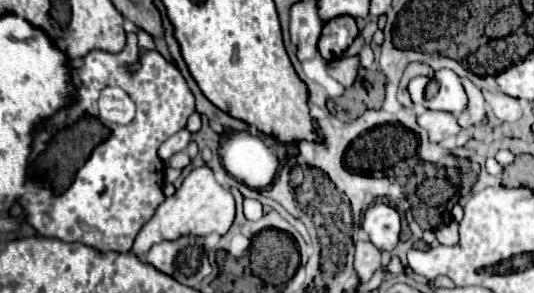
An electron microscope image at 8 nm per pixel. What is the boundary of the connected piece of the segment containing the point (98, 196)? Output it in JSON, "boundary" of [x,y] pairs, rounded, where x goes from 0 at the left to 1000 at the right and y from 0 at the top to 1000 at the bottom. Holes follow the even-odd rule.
{"boundary":[[[243,106],[240,113],[240,147],[225,181],[199,181],[199,174],[169,174],[157,195],[157,215],[150,229],[139,229],[131,242],[131,283],[139,283],[142,304],[142,406],[154,386],[176,392],[184,406],[184,317],[191,311],[191,297],[199,290],[221,290],[228,297],[258,358],[255,399],[251,413],[243,413],[240,427],[213,427],[213,420],[199,420],[199,433],[206,440],[206,468],[202,481],[195,481],[191,495],[184,495],[169,543],[146,577],[142,611],[135,618],[135,631],[105,666],[94,645],[94,625],[86,604],[64,604],[60,638],[49,638],[49,652],[37,672],[37,700],[45,713],[45,741],[49,761],[56,761],[75,802],[82,809],[105,809],[116,823],[146,823],[157,836],[169,836],[184,857],[221,857],[221,863],[240,863],[258,788],[266,782],[266,768],[288,734],[292,706],[311,679],[303,631],[307,631],[307,549],[296,536],[296,502],[300,488],[307,488],[315,468],[322,468],[326,454],[333,454],[337,440],[348,433],[352,399],[363,386],[363,324],[356,317],[348,270],[337,256],[337,242],[315,215],[296,174],[273,174],[270,188],[262,188],[262,160],[258,160],[258,133],[255,113]],[[247,208],[262,208],[262,235],[255,249],[240,249],[240,235],[232,229],[236,215]]]}

